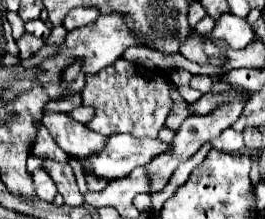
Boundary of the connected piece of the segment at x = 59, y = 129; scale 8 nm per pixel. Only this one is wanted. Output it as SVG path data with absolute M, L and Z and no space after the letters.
M47 113L43 125L51 131L57 145L71 157L87 157L101 151L107 137L89 131L83 123L69 119L65 113Z

